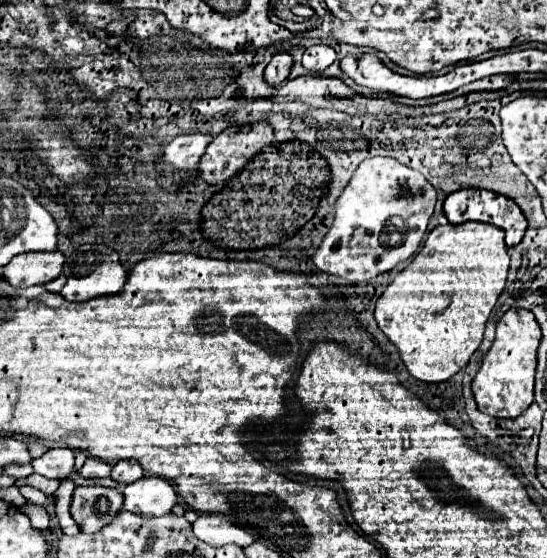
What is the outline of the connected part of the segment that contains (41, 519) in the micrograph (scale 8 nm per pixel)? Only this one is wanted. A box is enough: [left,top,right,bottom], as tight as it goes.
[20,502,48,530]

